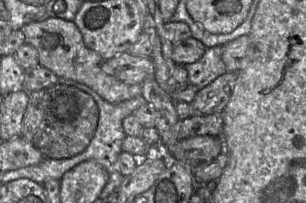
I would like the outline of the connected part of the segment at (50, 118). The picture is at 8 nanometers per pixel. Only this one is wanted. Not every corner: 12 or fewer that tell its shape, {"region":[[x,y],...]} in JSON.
{"region":[[57,83],[29,94],[21,137],[45,158],[88,147],[99,108]]}

